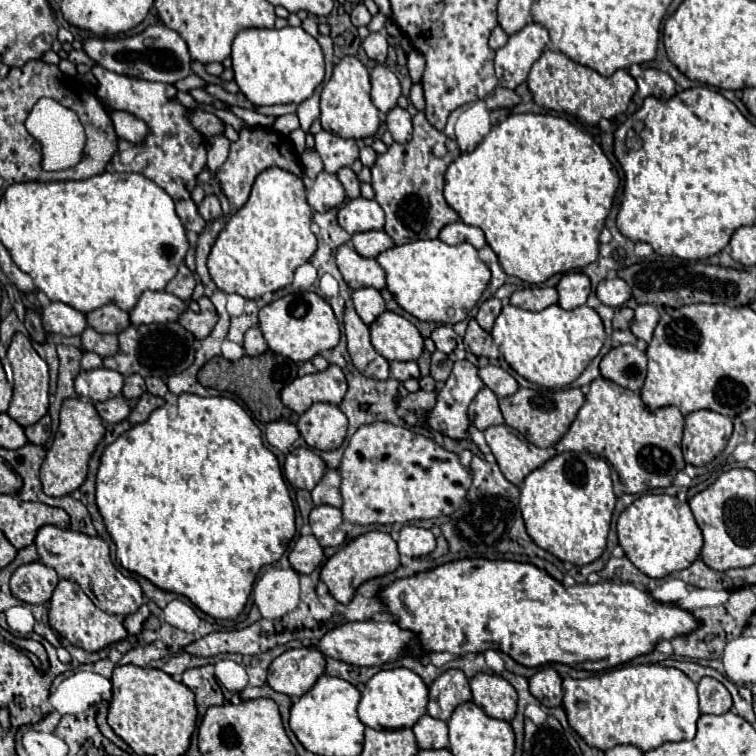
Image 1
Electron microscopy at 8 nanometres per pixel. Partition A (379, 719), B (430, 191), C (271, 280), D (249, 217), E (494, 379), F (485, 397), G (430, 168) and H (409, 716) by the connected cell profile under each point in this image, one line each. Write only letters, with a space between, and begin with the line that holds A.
A H
B G
C D
E
F

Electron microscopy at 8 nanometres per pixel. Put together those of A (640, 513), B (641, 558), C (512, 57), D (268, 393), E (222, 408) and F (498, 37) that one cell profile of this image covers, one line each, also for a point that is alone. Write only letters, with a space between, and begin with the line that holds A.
A B
C
D
E
F

